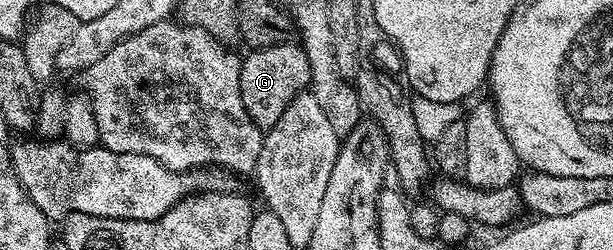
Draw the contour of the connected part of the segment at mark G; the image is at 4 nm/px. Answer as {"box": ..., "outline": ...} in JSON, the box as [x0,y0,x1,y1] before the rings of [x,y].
{"box":[240,44,310,132],"outline":[[[283,44],[281,46],[254,48],[249,51],[250,55],[245,55],[242,58],[242,67],[240,68],[240,96],[244,100],[244,108],[248,112],[248,116],[252,116],[252,120],[264,132],[276,124],[276,120],[284,112],[284,108],[290,102],[292,95],[310,86],[310,65],[306,59],[306,54],[303,52],[301,45],[290,45]]]}

